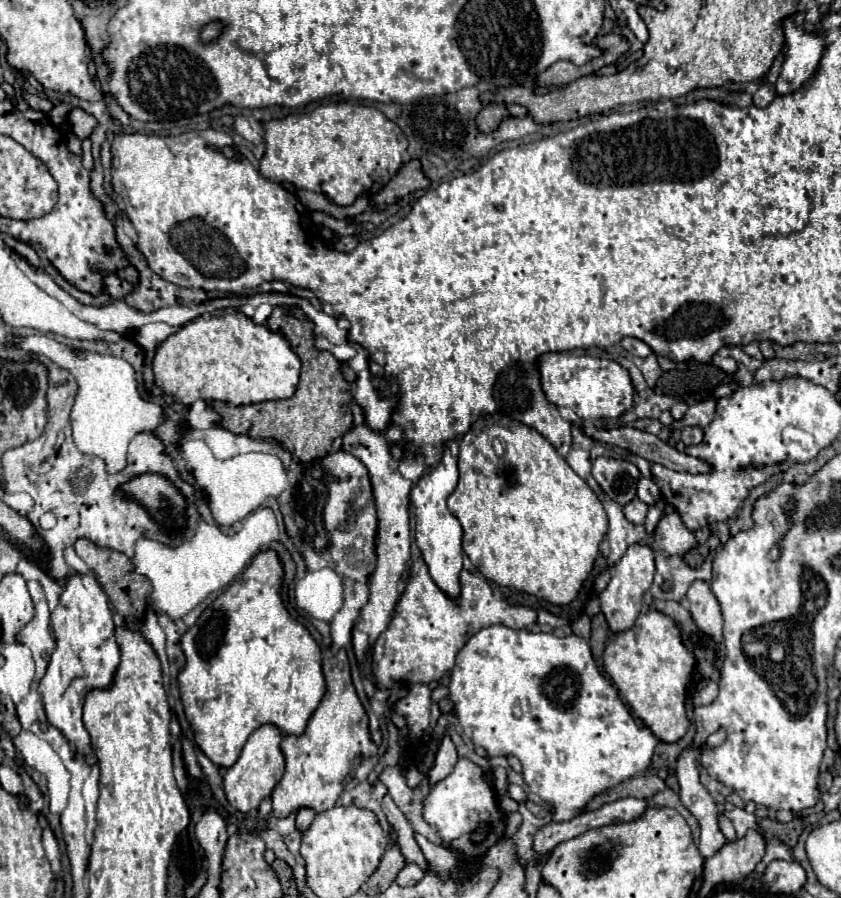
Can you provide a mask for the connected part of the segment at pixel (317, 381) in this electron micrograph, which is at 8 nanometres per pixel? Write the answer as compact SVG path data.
M274 306L272 316L268 318L270 330L282 330L298 358L302 360L302 374L296 394L286 400L272 400L260 404L232 406L220 400L208 402L220 416L220 426L234 434L248 434L250 438L274 438L282 442L300 462L310 462L328 454L328 448L336 438L342 438L352 428L352 408L354 396L350 382L346 382L340 362L326 350L318 350L314 346L314 322L308 318L296 318L292 312L286 312L284 306Z

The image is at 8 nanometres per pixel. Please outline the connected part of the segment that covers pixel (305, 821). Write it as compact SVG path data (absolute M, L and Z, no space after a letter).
M300 808L300 810L296 810L296 828L298 828L300 832L308 830L314 814L316 814L316 812L314 812L312 808Z

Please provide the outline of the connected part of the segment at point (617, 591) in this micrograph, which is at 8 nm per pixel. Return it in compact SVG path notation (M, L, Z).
M632 544L626 550L626 554L620 558L620 562L612 568L612 578L610 578L608 586L598 594L598 600L600 600L602 612L606 614L608 626L614 632L632 628L632 624L642 608L642 596L652 584L654 572L656 572L654 556L652 556L652 548L648 544Z

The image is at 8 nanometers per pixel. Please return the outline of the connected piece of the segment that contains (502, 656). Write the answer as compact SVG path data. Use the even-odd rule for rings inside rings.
M504 624L482 628L458 652L448 688L466 736L486 748L489 756L514 754L522 762L528 788L542 800L552 802L554 822L578 816L596 794L650 768L658 739L646 726L636 724L612 682L596 668L590 644L580 636L558 638L544 632L514 630ZM516 704L522 716L514 716Z

